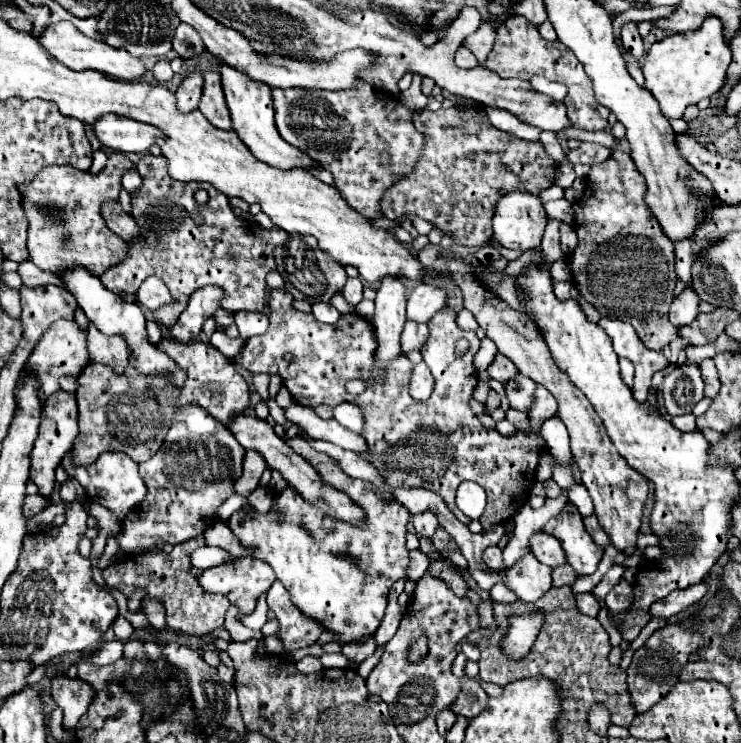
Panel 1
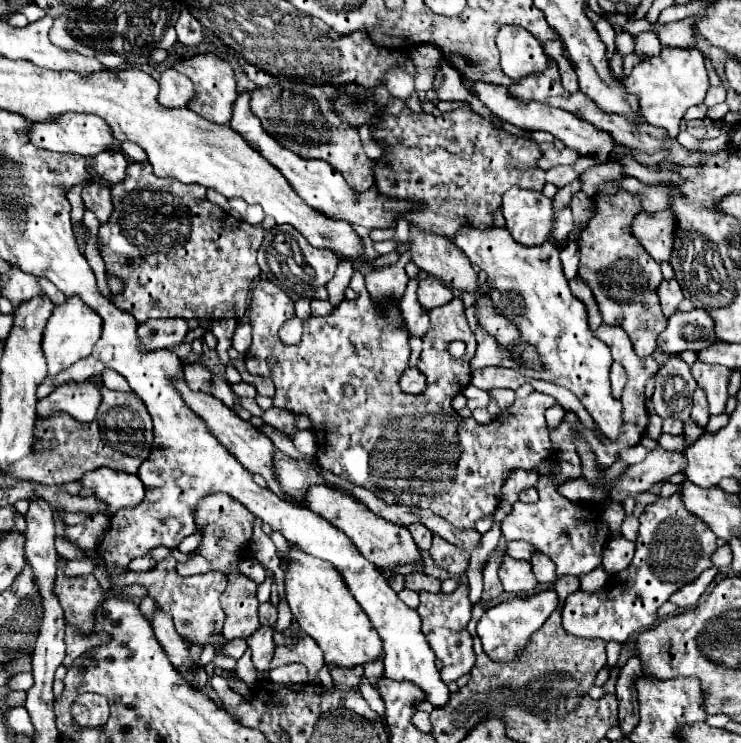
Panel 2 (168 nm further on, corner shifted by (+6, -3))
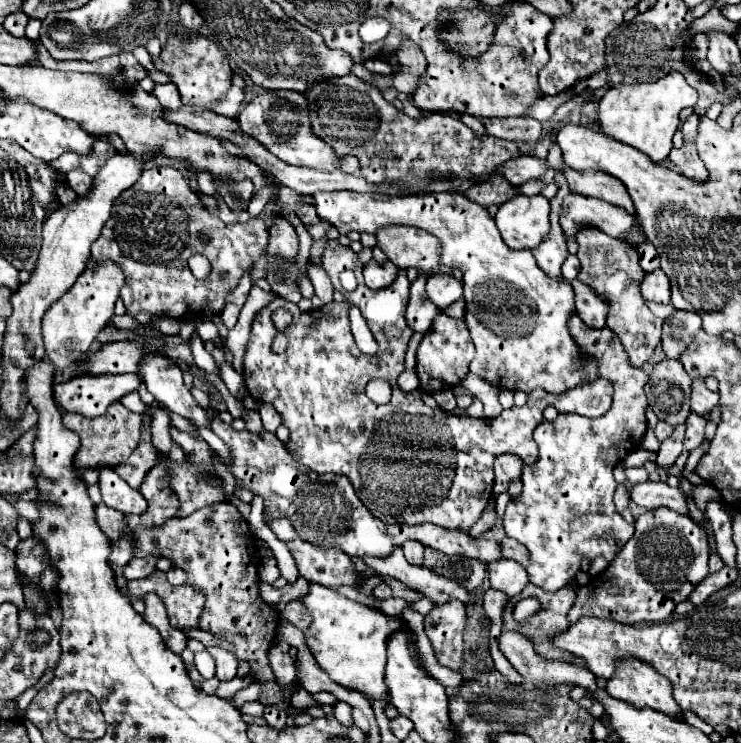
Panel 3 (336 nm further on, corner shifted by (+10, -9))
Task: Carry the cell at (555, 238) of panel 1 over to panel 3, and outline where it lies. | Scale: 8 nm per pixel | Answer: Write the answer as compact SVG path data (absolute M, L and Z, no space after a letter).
M564 167L564 177L566 177L572 193L582 193L582 195L588 195L588 197L596 197L596 199L608 201L616 207L622 207L628 213L634 213L632 199L628 197L628 191L626 191L624 183L620 183L616 177L612 177L608 173L600 173L600 171L580 173L580 171L568 169L568 167Z

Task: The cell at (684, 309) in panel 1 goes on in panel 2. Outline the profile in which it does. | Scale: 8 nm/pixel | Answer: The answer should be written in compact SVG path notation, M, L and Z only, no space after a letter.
M676 279L672 281L662 281L658 287L658 297L660 297L660 305L662 305L662 313L666 319L670 319L670 315L674 315L678 311L680 301L684 299L682 295L682 287L678 285Z

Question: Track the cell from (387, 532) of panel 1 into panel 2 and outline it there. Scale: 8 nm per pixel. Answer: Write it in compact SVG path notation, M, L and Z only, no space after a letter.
M296 543L288 545L290 555L288 559L284 559L286 601L300 629L306 635L310 635L324 651L324 661L328 665L354 667L380 659L384 655L382 639L378 637L378 631L372 627L368 615L356 603L348 587L344 587L342 575L330 563L302 553L300 547L296 547Z

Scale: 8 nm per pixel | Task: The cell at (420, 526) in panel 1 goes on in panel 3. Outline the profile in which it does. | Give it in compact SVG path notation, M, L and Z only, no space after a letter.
M406 541L402 545L404 557L412 563L412 565L422 565L422 557L424 557L424 545L420 545L418 541Z

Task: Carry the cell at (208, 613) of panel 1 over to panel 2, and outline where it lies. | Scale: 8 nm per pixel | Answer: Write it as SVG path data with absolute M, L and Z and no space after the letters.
M170 555L164 561L156 563L150 571L144 573L132 573L126 571L124 575L112 575L110 577L112 585L132 585L132 583L142 583L148 589L148 595L156 599L158 607L164 613L170 613L176 625L176 631L190 639L194 645L211 645L214 648L219 647L230 657L238 660L247 649L247 642L244 638L236 638L235 644L229 642L227 646L217 646L216 641L212 639L212 633L222 629L224 623L224 611L220 607L220 595L226 587L226 575L224 573L204 573L204 575L194 575L194 577L180 577L176 573L176 559Z

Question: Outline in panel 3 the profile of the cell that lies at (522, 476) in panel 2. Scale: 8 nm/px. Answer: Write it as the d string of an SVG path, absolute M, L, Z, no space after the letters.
M502 453L502 455L496 457L494 465L496 465L496 483L494 483L494 487L496 487L496 495L500 495L502 491L508 489L508 483L512 479L520 477L522 463L520 463L520 459L516 455Z

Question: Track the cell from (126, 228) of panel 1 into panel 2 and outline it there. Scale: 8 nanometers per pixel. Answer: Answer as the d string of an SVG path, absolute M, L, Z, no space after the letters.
M92 183L84 189L82 199L84 199L84 205L98 217L100 223L108 223L108 219L112 217L112 197L108 187Z

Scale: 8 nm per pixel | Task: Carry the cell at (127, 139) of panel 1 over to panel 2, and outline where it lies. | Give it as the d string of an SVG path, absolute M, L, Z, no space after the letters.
M76 113L60 115L60 117L56 117L54 123L34 123L34 127L30 131L30 141L42 149L74 153L74 155L84 155L84 157L114 149L114 143L116 143L116 139L112 139L112 131L108 131L108 123L104 123L104 119L100 119L98 115L76 115Z

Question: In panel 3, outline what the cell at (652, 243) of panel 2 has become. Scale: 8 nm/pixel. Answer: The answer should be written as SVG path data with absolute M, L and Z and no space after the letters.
M570 193L562 201L560 225L566 235L576 235L580 223L598 227L610 237L626 239L626 233L630 231L630 227L636 225L636 217L606 201Z

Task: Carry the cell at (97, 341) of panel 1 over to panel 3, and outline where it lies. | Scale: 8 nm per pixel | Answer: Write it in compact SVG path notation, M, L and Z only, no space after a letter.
M134 391L134 393L128 393L126 397L122 397L120 399L120 403L128 409L128 411L132 411L132 413L144 413L146 409L148 409L148 405L146 403L142 403L142 399L138 397L138 393Z

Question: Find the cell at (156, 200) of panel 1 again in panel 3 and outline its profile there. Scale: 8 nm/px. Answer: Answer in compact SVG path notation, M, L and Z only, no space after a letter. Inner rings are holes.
M158 165L144 169L142 177L126 189L116 203L112 205L110 219L102 227L100 237L92 243L92 259L94 261L114 261L118 263L126 273L126 283L120 289L120 297L128 309L128 313L136 315L140 311L146 311L150 315L160 317L174 317L178 321L198 321L198 319L212 319L222 313L226 295L236 289L240 277L244 271L258 261L258 257L264 253L268 245L268 221L260 215L250 219L248 223L234 223L226 225L216 215L208 213L198 195L188 187L186 177L172 165ZM204 231L210 237L210 243L204 243L198 239L198 233ZM194 253L202 253L210 261L210 275L206 279L196 279L188 267L188 259Z

